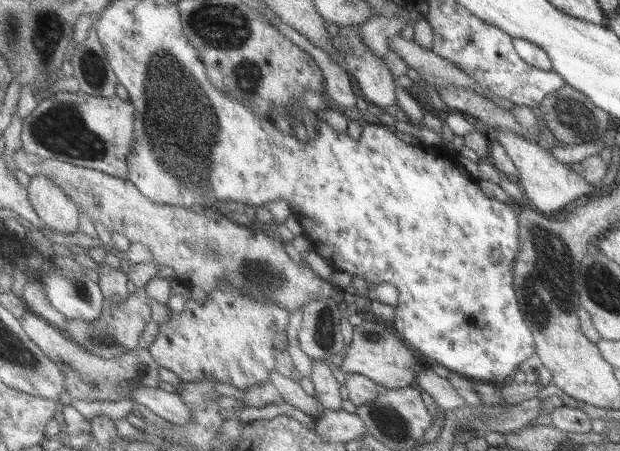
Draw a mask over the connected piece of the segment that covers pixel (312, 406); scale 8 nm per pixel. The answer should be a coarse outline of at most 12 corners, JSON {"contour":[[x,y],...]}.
{"contour":[[273,371],[282,400],[317,419],[323,406],[298,381]]}

